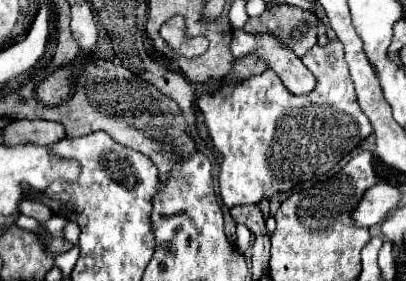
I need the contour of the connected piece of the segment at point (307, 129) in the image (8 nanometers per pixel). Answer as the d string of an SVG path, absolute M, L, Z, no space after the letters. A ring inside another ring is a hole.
M330 39L324 47L314 45L302 57L302 61L306 61L306 67L318 79L318 87L310 95L290 95L278 75L272 69L266 69L260 75L252 75L244 83L222 85L218 93L202 95L198 99L198 109L206 117L214 147L224 157L218 175L224 205L256 205L262 199L272 199L280 191L290 191L300 181L330 171L344 155L348 155L372 133L372 125L362 113L356 99L354 83L350 81L348 65L344 59L344 45L338 39ZM328 55L332 55L334 61L330 61Z

